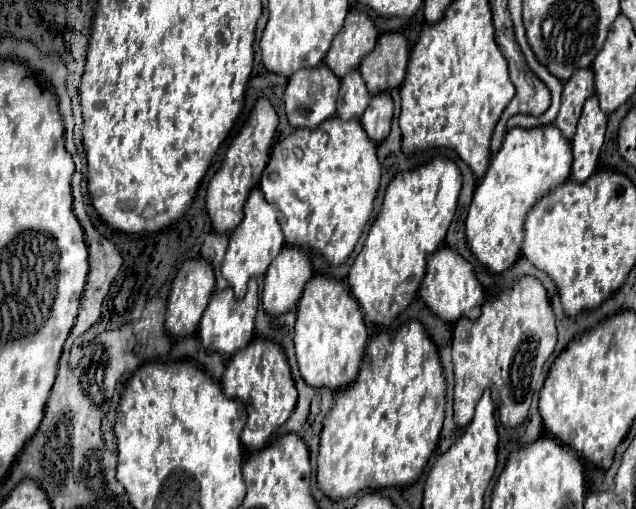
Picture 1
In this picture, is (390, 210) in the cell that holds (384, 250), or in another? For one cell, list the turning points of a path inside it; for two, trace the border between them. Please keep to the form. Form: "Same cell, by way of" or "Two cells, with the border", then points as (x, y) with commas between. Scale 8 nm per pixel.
Same cell, by way of (386, 250)

